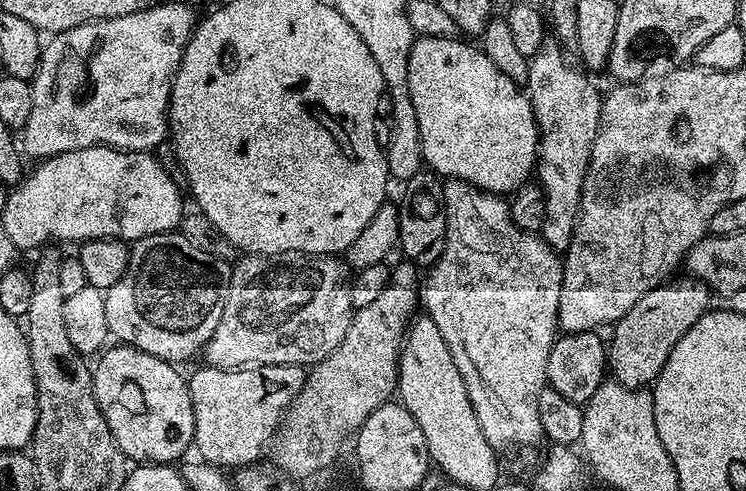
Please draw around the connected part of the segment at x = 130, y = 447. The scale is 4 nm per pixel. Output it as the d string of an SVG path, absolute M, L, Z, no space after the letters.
M115 347L101 351L100 361L92 368L96 401L110 426L110 434L114 434L114 442L118 442L125 457L136 462L172 464L179 461L179 456L193 447L196 438L185 373L180 373L175 363L137 348Z

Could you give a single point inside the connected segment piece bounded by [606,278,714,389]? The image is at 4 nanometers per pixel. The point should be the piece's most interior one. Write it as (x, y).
(641, 341)

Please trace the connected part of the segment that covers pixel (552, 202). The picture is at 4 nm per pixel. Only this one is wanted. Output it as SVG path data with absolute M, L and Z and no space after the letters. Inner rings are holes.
M545 42L538 50L538 54L529 59L526 81L526 95L529 102L532 103L536 125L540 131L538 183L543 186L544 197L546 198L546 218L542 222L539 235L557 254L567 252L572 241L572 232L576 228L576 219L580 216L582 186L590 166L590 158L594 150L594 138L598 134L600 105L602 103L602 92L599 92L588 81L590 79L589 73L581 70L575 63L572 65L564 57L563 51L565 52L565 49L559 43Z

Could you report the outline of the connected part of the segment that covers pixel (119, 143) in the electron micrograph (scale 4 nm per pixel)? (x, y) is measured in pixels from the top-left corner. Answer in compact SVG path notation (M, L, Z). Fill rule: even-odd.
M153 3L152 7L142 10L138 14L126 14L122 18L110 18L96 20L94 23L79 24L70 30L55 33L45 46L41 49L39 66L31 81L32 107L27 122L21 129L18 142L21 153L25 157L41 158L46 160L49 156L56 156L58 153L73 152L78 149L96 147L97 144L107 148L121 148L127 152L152 152L157 146L166 140L168 130L168 103L172 93L172 80L176 77L178 66L182 62L184 48L192 37L192 30L198 23L198 16L195 16L184 4L160 4Z

